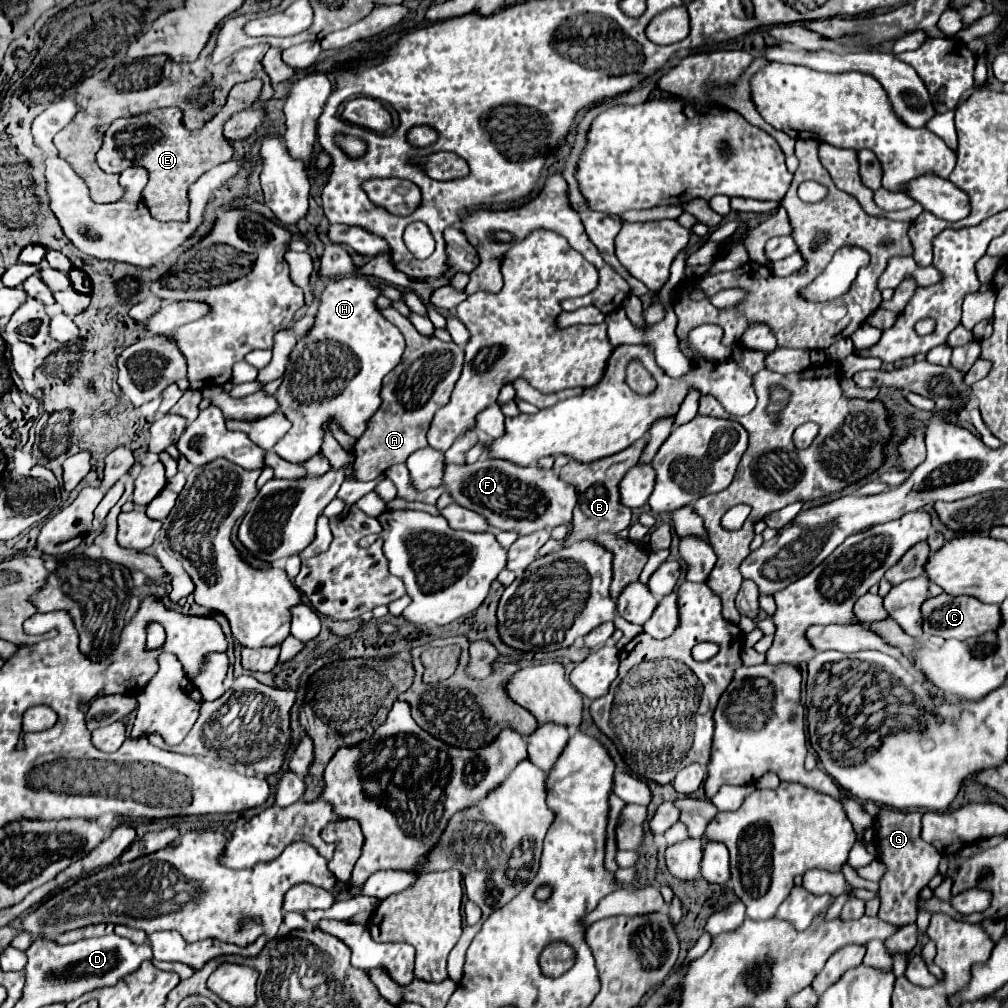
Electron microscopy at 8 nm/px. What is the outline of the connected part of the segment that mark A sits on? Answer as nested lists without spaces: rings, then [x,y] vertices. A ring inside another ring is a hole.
[[[392,307],[384,309],[382,315],[400,329],[400,333],[406,339],[406,351],[398,367],[384,377],[380,393],[384,405],[376,411],[376,415],[372,415],[372,419],[368,419],[366,431],[354,445],[354,457],[356,457],[354,477],[358,481],[376,479],[388,467],[404,463],[414,451],[424,449],[428,445],[426,443],[428,425],[434,413],[448,403],[450,393],[462,375],[462,363],[464,363],[464,349],[458,347],[456,343],[444,343],[436,337],[420,335],[414,329],[414,325]],[[386,403],[400,403],[400,407]]]

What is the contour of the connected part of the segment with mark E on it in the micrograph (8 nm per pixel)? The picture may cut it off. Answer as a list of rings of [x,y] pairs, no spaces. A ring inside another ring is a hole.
[[[166,107],[166,109],[156,109],[144,115],[136,115],[136,117],[116,119],[104,133],[104,141],[98,151],[98,165],[106,173],[120,173],[122,169],[128,169],[134,165],[144,167],[150,175],[150,181],[144,189],[144,203],[150,215],[158,221],[184,221],[188,217],[186,193],[188,193],[188,187],[192,185],[192,131],[184,127],[180,109]]]

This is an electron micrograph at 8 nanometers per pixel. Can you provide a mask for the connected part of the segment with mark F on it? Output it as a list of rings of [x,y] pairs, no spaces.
[[[480,459],[474,465],[450,463],[444,467],[444,487],[452,499],[488,519],[488,523],[500,531],[514,531],[518,535],[530,535],[538,529],[554,529],[572,519],[576,505],[576,489],[564,483],[554,469],[516,467],[516,463],[500,459]]]

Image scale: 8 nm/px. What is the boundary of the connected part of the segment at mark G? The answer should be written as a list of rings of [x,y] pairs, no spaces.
[[[880,807],[874,821],[874,845],[878,847],[878,859],[884,863],[886,871],[880,879],[880,913],[878,917],[892,925],[908,925],[916,921],[916,899],[922,887],[938,873],[940,853],[922,841],[920,837],[920,811],[898,811],[890,807]]]

